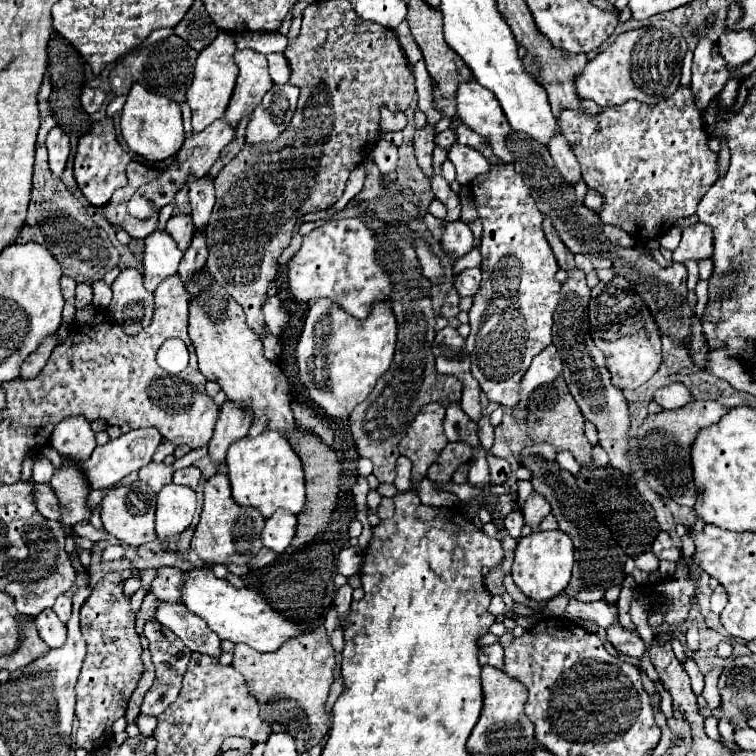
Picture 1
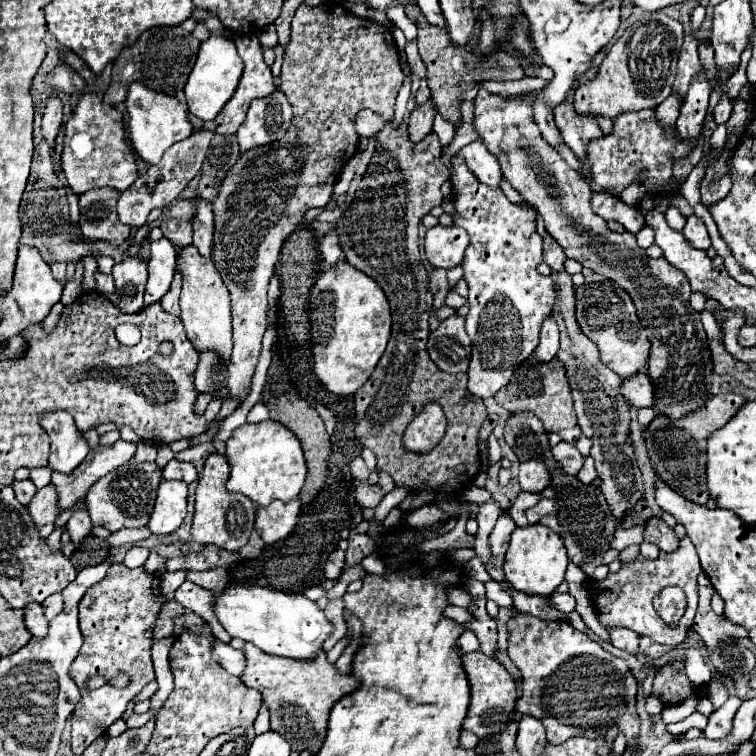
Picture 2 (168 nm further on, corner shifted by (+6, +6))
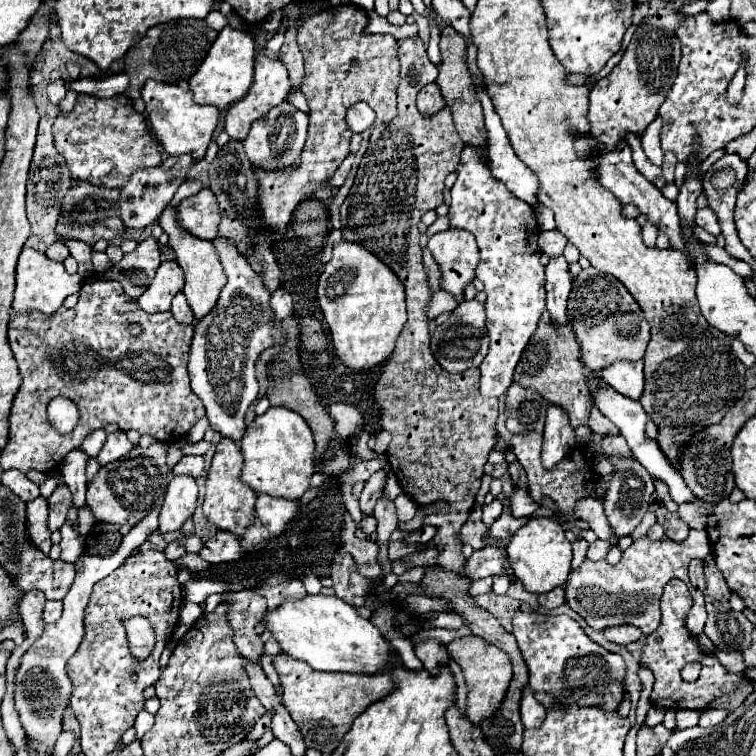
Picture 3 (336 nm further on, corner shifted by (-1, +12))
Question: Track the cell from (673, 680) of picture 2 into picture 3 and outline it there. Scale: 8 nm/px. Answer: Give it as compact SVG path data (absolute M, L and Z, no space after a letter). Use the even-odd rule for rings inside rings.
M670 580L664 586L662 592L662 622L658 630L654 632L654 638L646 638L642 648L642 660L640 664L648 666L654 672L654 690L650 694L650 702L664 710L678 710L678 708L692 708L692 710L706 710L706 708L726 708L734 710L750 692L752 684L746 680L744 688L732 686L732 676L724 670L724 666L718 662L716 656L704 656L698 650L698 642L692 640L692 634L688 632L684 620L692 608L692 596L688 592L688 586L682 580ZM700 662L702 672L696 682L684 682L680 672L686 664Z

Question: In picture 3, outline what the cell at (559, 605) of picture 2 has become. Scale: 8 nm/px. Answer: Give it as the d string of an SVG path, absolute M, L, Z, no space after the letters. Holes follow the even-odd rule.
M558 586L546 594L540 594L538 596L538 602L544 606L544 608L558 608L562 604L566 604L566 596L564 596L564 586Z

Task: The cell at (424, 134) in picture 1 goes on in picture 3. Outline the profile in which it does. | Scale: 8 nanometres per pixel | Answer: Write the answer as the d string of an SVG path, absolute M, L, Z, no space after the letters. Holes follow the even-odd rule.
M434 82L426 84L418 94L418 110L424 116L434 116L442 108L444 108L444 98L440 94L440 88Z

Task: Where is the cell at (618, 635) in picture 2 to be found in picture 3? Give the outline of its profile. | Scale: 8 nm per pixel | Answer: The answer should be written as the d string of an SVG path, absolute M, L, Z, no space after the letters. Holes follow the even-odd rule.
M622 624L622 626L606 628L606 630L604 630L604 636L606 636L610 642L616 642L616 644L626 646L626 644L630 644L630 642L636 642L636 640L642 636L642 632L640 632L640 628L636 628L636 626L626 626L626 624Z

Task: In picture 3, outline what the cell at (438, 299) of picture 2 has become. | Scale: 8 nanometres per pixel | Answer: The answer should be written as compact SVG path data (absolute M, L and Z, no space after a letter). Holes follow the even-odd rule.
M424 248L424 266L426 266L426 272L428 272L428 282L430 282L430 288L434 292L440 290L440 268L432 256L432 252L428 248Z

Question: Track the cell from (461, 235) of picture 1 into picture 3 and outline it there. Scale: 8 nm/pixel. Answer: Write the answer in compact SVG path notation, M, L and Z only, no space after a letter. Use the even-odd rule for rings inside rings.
M448 228L430 236L428 248L440 264L442 288L462 302L462 292L466 284L474 280L474 268L478 266L476 238L460 228Z

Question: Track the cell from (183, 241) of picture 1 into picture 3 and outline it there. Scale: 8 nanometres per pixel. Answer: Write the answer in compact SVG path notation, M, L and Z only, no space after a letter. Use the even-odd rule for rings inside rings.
M208 188L200 190L196 196L184 198L176 206L176 216L180 226L192 236L212 240L218 232L218 222L220 222L218 202L212 190Z

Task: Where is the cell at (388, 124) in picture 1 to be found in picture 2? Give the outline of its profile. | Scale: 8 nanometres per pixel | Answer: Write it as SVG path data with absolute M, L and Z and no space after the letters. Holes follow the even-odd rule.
M361 110L355 116L355 130L359 136L375 136L377 130L381 130L381 126L385 126L385 122L381 122L381 118L375 118L375 114L371 110Z

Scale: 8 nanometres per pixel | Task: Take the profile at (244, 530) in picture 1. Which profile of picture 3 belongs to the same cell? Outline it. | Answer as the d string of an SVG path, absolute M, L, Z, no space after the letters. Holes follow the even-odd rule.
M222 438L216 446L216 454L206 478L206 498L202 504L208 522L214 524L218 530L234 534L236 538L242 538L256 520L256 492L240 482L240 468L242 468L242 452L238 444L228 438Z

